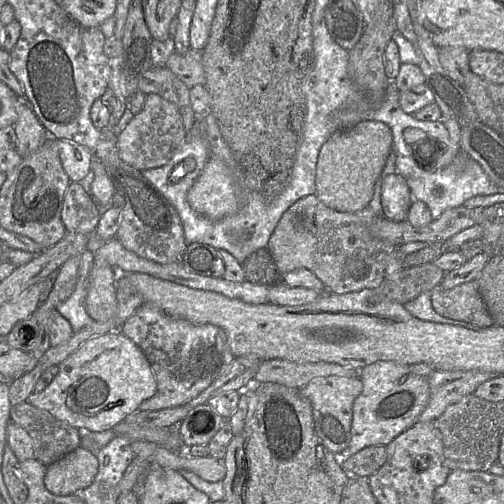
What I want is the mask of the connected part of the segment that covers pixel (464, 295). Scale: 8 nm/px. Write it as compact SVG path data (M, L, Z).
M477 279L452 289L437 285L430 291L430 297L435 311L444 317L466 321L481 328L494 325L479 292Z

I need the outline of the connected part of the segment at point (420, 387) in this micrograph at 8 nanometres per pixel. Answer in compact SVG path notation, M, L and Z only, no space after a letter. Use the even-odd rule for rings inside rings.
M377 361L360 369L359 378L363 389L353 403L351 441L346 454L339 455L341 461L345 455L352 455L368 446L387 446L399 434L412 427L419 419L429 400L428 379L411 371L410 365L393 361Z

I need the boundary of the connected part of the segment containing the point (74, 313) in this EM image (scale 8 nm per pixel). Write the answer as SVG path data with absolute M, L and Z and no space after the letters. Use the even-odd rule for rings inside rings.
M85 250L82 253L75 288L72 294L56 308L56 311L70 323L73 332L77 332L94 322L88 315L85 306L89 277L93 266L93 253Z

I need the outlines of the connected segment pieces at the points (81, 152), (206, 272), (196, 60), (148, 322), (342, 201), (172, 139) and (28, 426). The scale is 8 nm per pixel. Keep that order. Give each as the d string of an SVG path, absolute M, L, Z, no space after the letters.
M55 140L64 171L71 182L79 183L91 169L91 151L72 140Z
M200 242L186 246L181 264L189 273L204 277L222 278L224 274L224 264L217 250Z
M192 48L185 53L175 51L168 58L164 67L173 72L189 88L205 84L202 51Z
M143 304L125 321L120 332L141 349L156 379L156 393L140 404L141 411L187 404L215 380L228 373L235 360L221 328L171 317L152 304Z
M363 120L352 128L331 134L322 145L316 164L315 195L327 207L338 212L357 212L366 207L374 195L376 182L382 178L382 171L392 152L392 132L383 122Z
M155 93L146 94L141 112L134 115L117 136L120 158L139 171L164 166L173 157L185 138L183 120L177 107Z
M27 402L12 406L10 420L27 431L34 444L36 459L45 466L49 466L81 446L81 431L78 428Z

